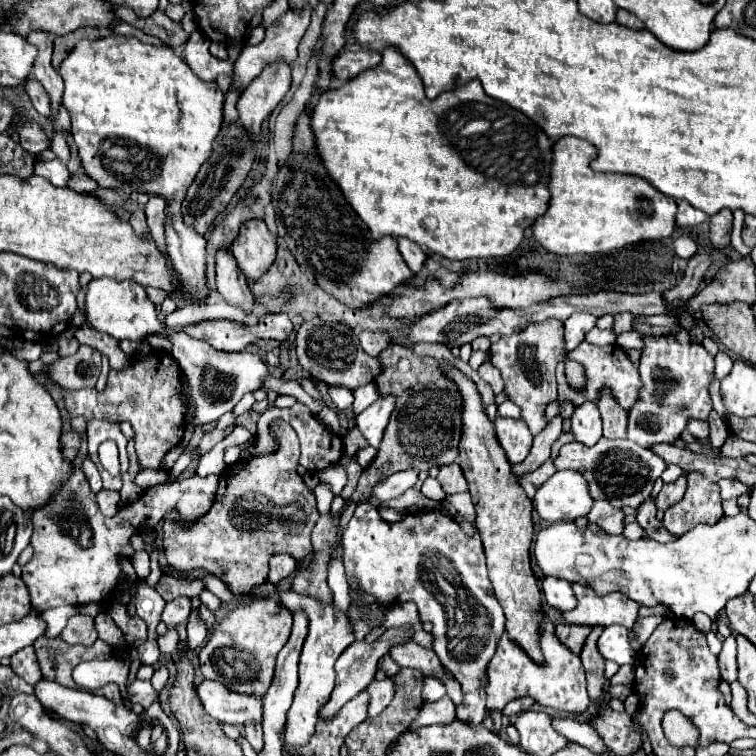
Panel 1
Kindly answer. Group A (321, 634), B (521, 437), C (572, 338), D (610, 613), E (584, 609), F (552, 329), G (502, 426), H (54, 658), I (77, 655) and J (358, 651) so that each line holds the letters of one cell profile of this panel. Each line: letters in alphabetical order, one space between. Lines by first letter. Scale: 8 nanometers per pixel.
A
B G
C
D E
F
H I
J

